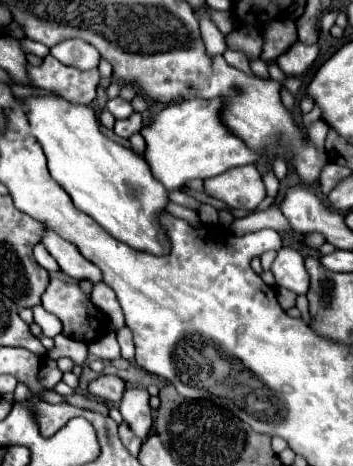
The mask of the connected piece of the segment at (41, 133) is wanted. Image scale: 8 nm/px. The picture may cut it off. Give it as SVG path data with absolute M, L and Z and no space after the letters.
M35 96L23 100L23 104L27 108L27 118L31 122L31 134L37 138L37 142L45 152L49 172L55 178L55 182L69 192L73 204L85 214L89 214L95 222L99 222L113 238L129 244L131 248L149 254L161 254L161 256L169 254L171 240L167 236L167 230L159 222L159 216L167 212L169 192L167 188L163 188L163 184L159 184L151 176L147 162L135 152L131 152L129 148L105 138L99 132L99 122L89 106L71 104L61 96Z

